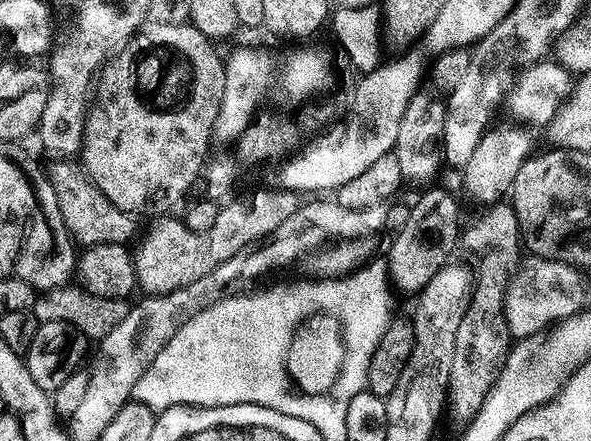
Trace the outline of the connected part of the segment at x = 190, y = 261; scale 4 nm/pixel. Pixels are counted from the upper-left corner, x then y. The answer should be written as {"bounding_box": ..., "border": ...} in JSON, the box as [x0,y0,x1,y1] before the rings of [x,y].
{"bounding_box":[134,188,301,295],"border":[[[275,188],[259,190],[248,202],[228,201],[220,209],[217,221],[205,232],[189,232],[183,221],[175,216],[159,216],[138,239],[139,247],[134,247],[135,281],[144,295],[168,294],[186,286],[200,282],[209,276],[225,260],[237,256],[247,246],[253,246],[273,228],[289,220],[301,204],[301,198],[294,190]]]}

